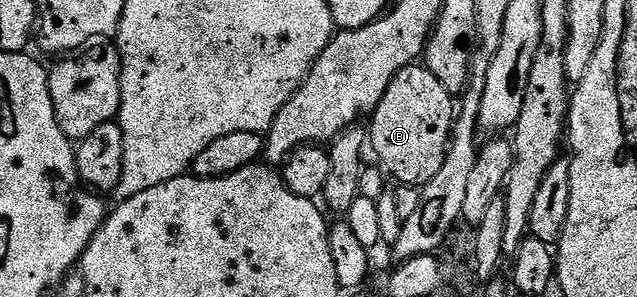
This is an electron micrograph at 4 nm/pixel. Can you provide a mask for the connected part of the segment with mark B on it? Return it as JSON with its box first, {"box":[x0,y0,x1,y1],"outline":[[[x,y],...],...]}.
{"box":[367,65,455,188],"outline":[[[424,65],[403,68],[391,80],[383,100],[371,115],[367,138],[371,150],[402,186],[423,188],[443,168],[449,138],[453,134],[455,98],[447,87]]]}

